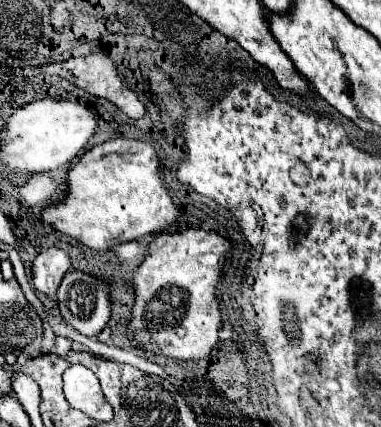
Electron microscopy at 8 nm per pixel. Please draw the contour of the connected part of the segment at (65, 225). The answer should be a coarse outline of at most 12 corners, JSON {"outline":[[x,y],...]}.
{"outline":[[113,139],[41,219],[91,249],[175,227],[155,147]]}

